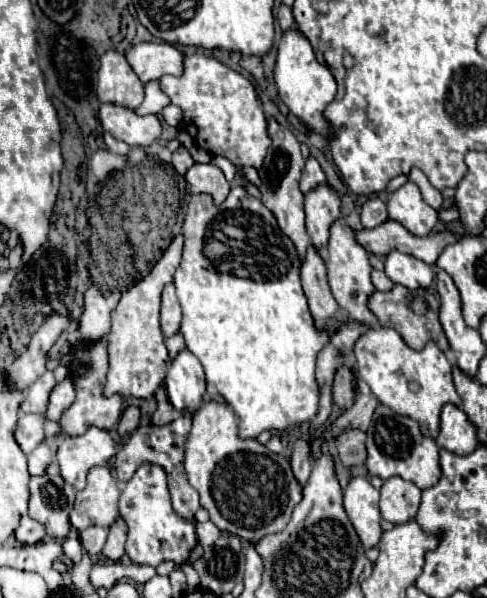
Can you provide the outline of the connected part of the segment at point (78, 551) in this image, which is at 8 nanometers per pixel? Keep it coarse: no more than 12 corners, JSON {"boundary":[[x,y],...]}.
{"boundary":[[77,535],[63,541],[63,549],[73,563],[81,563],[83,547]]}

